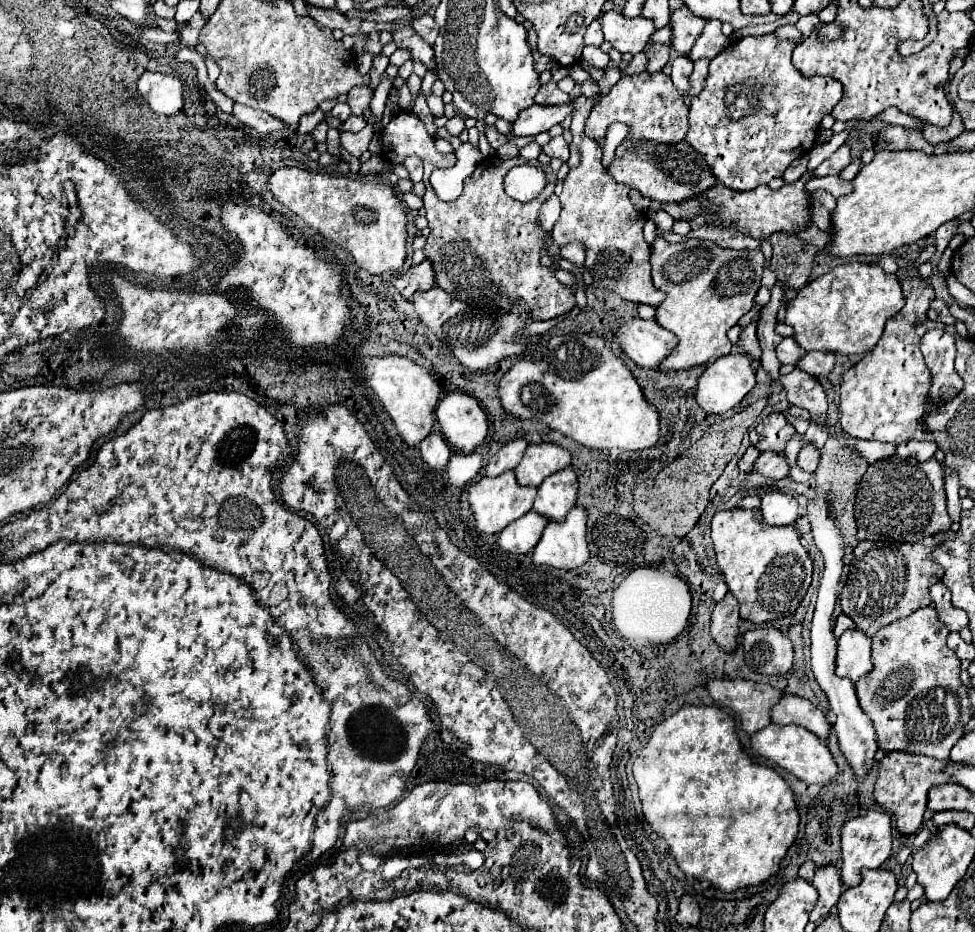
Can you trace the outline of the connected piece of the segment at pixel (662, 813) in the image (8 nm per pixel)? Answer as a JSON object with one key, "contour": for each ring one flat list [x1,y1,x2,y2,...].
{"contour":[[684,705,680,711,654,727,654,733,632,765,638,783,644,817,666,843,678,867,708,881,712,887,732,893,758,885,774,877,780,863,798,835,798,809,786,781,772,769,756,765,740,747,734,731,734,719,720,707]]}

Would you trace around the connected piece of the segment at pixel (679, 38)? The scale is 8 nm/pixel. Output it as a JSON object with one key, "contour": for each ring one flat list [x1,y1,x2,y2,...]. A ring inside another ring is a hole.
{"contour":[[682,7,670,15,670,23,674,27,674,41,672,41,674,49,680,55,688,55,690,49,694,47,694,41,702,35,706,21,692,15,686,7]]}

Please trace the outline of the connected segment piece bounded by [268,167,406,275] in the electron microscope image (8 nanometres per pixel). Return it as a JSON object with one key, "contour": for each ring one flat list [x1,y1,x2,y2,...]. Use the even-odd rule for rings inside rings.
{"contour":[[282,167,268,179,274,197,324,237,346,245,358,267,372,275,400,271,406,259,406,213,392,187,382,181,356,181,326,173]]}

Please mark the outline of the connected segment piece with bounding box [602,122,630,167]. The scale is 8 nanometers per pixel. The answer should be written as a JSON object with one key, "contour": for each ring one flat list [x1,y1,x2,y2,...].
{"contour":[[613,123,608,127,606,131,606,137,604,137,604,157,602,157,602,165,608,167,610,161,614,159,614,147,618,147,618,143,622,143,622,139,626,139,630,127,623,123]]}

